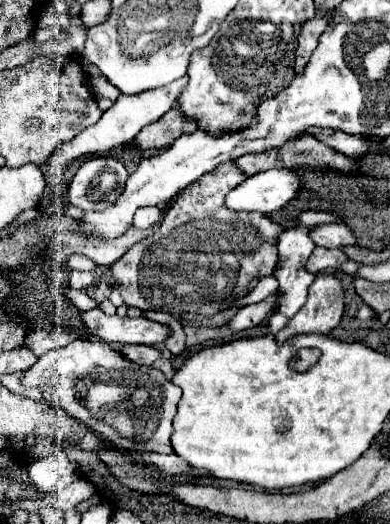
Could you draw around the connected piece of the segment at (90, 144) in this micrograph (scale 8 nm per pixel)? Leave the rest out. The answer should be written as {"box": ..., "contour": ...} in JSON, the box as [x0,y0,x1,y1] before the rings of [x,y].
{"box":[41,77,187,203],"contour":[[[187,77],[177,79],[177,81],[169,83],[169,85],[163,85],[163,87],[159,87],[159,89],[149,89],[149,91],[143,91],[143,93],[137,93],[137,95],[121,95],[121,97],[115,101],[115,105],[113,105],[109,111],[105,111],[103,117],[101,117],[95,125],[83,129],[73,141],[67,141],[67,143],[59,145],[59,149],[55,149],[55,153],[51,155],[51,159],[47,162],[47,171],[44,174],[47,185],[45,185],[41,203],[43,203],[43,201],[51,201],[54,198],[55,189],[62,184],[65,169],[67,169],[75,159],[79,159],[79,157],[83,157],[83,155],[97,155],[97,153],[101,155],[101,153],[107,153],[107,151],[111,151],[111,149],[115,149],[115,147],[119,147],[119,145],[131,143],[131,141],[137,137],[137,133],[139,133],[145,125],[155,123],[161,115],[165,115],[169,109],[175,107],[177,97],[179,97],[179,93],[181,93],[181,89],[183,89],[185,85],[187,85]]]}

